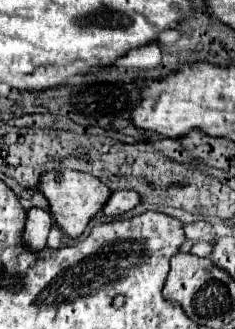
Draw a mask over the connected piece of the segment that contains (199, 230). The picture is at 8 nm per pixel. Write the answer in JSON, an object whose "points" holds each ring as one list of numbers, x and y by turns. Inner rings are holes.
{"points":[[196,220,190,224,184,224,184,232,188,240,206,240,212,242,214,240,214,228,206,222,206,220]]}

